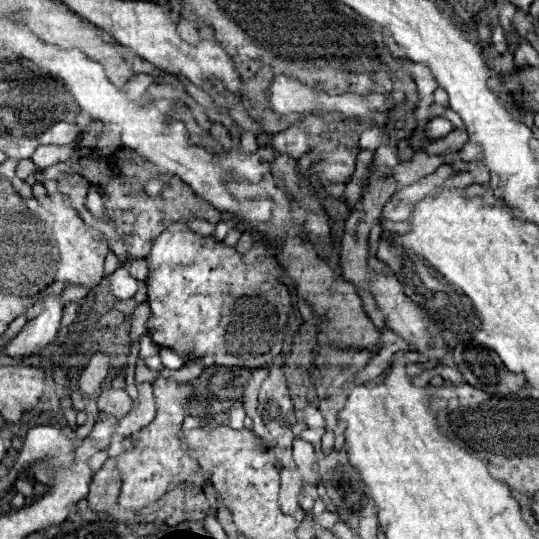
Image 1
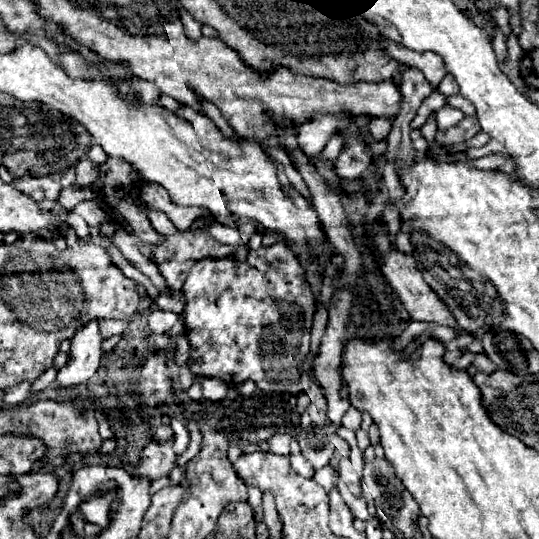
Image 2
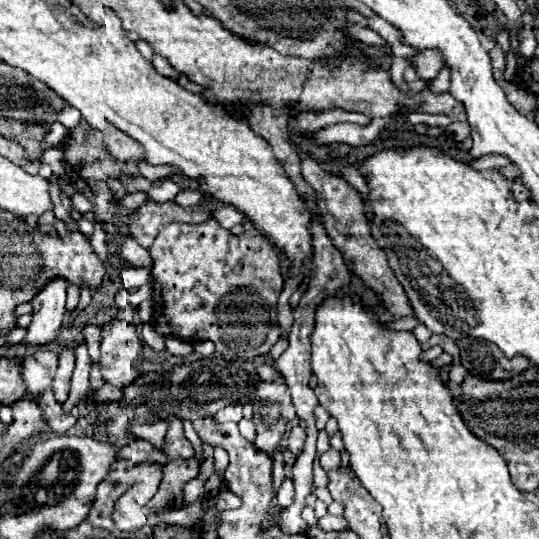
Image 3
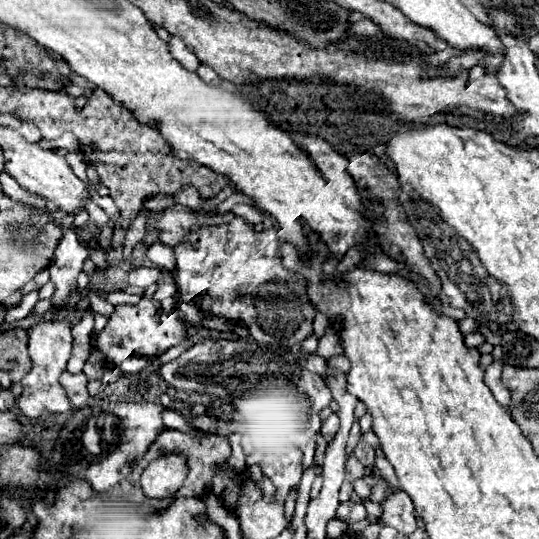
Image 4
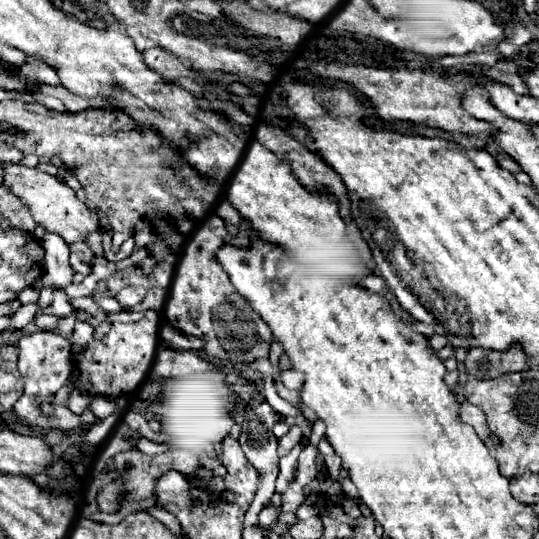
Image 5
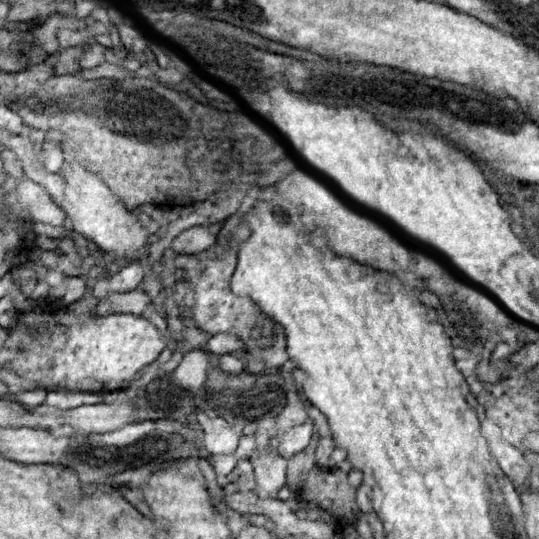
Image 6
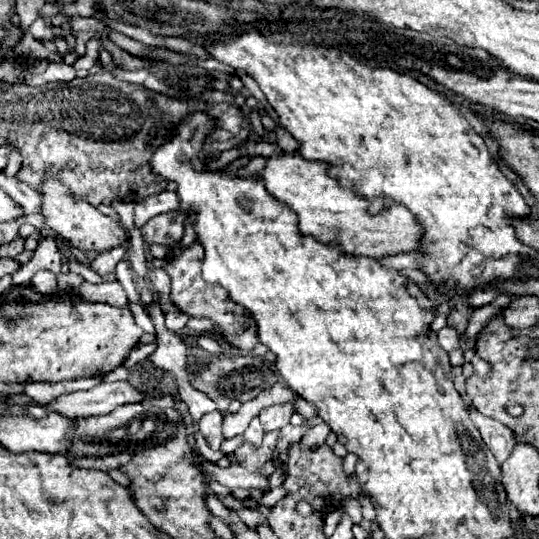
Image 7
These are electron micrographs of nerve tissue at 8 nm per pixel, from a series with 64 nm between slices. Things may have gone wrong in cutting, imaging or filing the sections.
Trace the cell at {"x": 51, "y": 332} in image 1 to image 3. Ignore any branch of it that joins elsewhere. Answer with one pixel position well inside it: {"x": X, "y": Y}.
{"x": 49, "y": 307}

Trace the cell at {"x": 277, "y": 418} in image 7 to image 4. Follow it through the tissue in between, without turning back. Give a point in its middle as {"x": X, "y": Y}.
{"x": 331, "y": 427}

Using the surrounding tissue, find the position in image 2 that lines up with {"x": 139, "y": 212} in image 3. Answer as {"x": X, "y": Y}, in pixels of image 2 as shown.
{"x": 171, "y": 254}

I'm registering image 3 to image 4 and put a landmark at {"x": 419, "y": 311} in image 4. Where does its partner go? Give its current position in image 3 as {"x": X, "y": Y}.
{"x": 382, "y": 322}

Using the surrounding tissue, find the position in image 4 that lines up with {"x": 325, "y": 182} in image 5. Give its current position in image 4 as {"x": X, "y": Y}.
{"x": 373, "y": 166}

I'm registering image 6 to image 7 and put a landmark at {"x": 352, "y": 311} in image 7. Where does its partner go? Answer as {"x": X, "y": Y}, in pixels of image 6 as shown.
{"x": 382, "y": 331}

